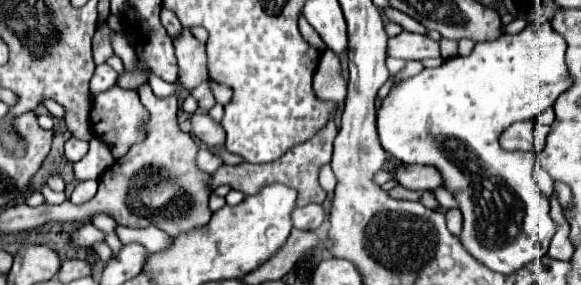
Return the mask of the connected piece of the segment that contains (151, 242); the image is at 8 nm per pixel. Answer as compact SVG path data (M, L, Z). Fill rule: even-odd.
M117 225L115 229L117 237L121 239L121 243L139 243L143 245L147 251L155 253L155 251L161 251L163 247L169 245L169 237L167 233L159 231L157 227L147 227L147 229L129 229L129 227L123 227L123 225Z

